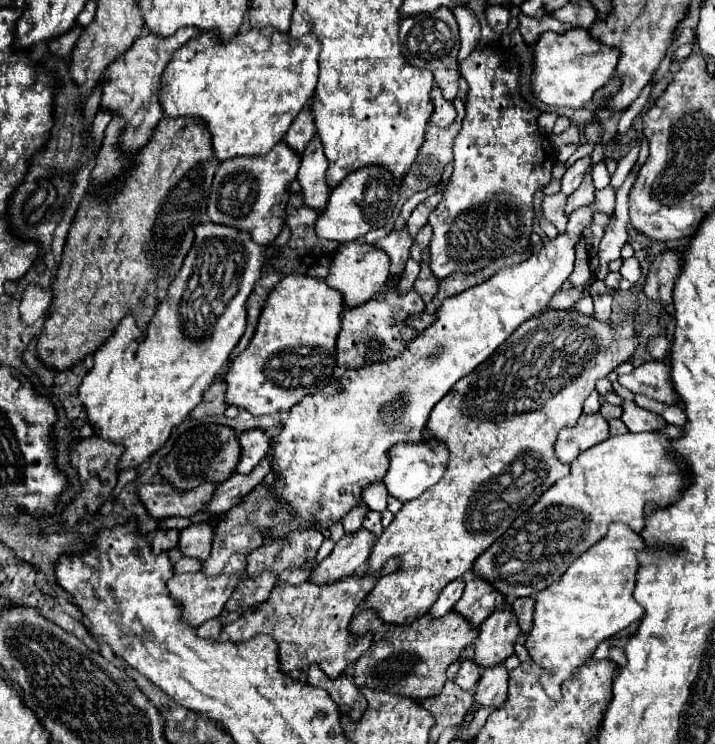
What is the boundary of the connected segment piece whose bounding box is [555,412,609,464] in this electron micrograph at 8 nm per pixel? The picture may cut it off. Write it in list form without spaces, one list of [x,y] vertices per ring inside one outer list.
[[[583,414],[575,428],[561,430],[559,442],[555,446],[555,454],[561,462],[571,464],[581,452],[593,448],[595,444],[609,438],[609,424],[607,420],[597,414]]]

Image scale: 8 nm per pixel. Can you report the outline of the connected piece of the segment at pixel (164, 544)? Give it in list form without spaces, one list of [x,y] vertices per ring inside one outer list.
[[[159,530],[153,538],[151,538],[151,546],[153,546],[153,552],[155,554],[161,554],[161,552],[167,552],[171,548],[175,548],[179,544],[179,530]]]

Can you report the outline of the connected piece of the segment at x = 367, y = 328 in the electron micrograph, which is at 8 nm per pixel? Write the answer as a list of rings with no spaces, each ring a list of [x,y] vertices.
[[[389,276],[387,284],[381,292],[377,292],[371,300],[367,300],[361,306],[355,308],[345,308],[341,318],[343,318],[343,328],[337,338],[337,368],[335,376],[343,376],[351,368],[361,368],[361,366],[371,366],[375,362],[389,362],[397,354],[401,354],[413,338],[417,338],[417,330],[411,330],[407,326],[407,318],[413,314],[421,314],[425,308],[425,302],[415,290],[409,290],[405,294],[397,292],[397,282],[401,276]]]

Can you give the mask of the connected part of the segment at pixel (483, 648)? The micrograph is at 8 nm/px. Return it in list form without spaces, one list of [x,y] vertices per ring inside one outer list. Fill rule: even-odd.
[[[505,600],[503,606],[479,626],[479,630],[479,638],[473,642],[473,660],[477,664],[489,668],[513,656],[513,646],[521,630],[509,600]]]

